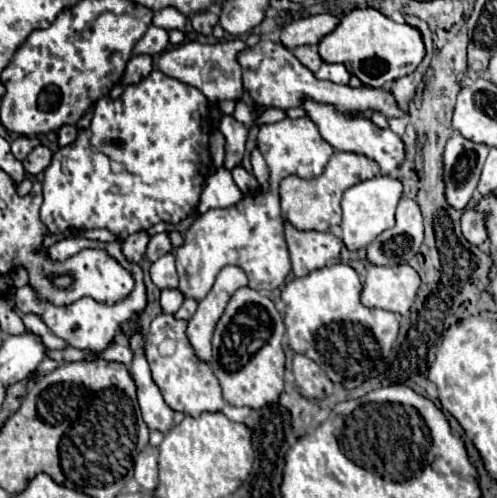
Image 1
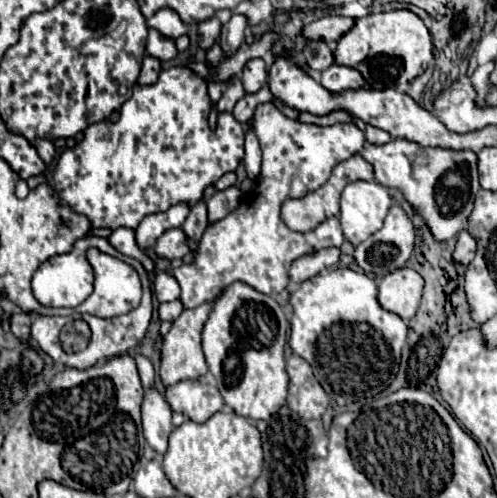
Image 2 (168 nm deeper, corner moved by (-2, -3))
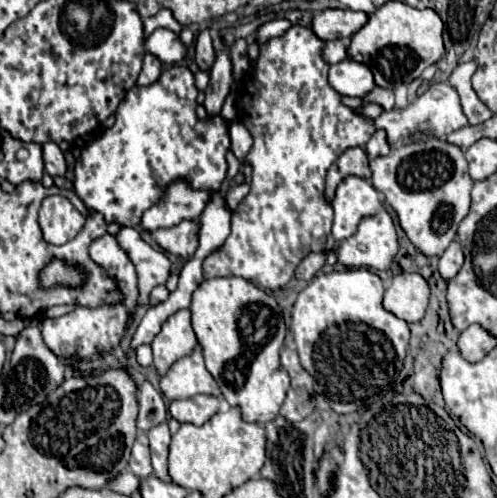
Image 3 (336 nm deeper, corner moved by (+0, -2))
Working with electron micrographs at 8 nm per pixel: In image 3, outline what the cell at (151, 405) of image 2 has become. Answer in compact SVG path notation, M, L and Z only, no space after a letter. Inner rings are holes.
M159 423L147 431L149 435L149 447L151 447L151 461L153 461L153 471L159 479L171 481L167 475L167 453L169 453L169 441L171 433L167 423Z

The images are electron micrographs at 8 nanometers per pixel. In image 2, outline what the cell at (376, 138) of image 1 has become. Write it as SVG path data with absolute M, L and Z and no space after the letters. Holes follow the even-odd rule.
M397 138L383 146L369 144L361 150L361 156L373 166L375 180L381 186L401 190L403 198L413 206L413 210L417 210L437 242L455 238L465 228L465 222L473 210L475 194L481 188L475 152L425 148L417 142Z

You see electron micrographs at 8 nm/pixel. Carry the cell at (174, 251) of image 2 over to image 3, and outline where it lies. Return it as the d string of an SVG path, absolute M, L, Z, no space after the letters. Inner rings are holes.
M181 221L179 225L171 229L157 229L155 233L151 233L151 237L167 253L177 255L177 257L191 257L197 249L195 229L199 229L195 221Z

